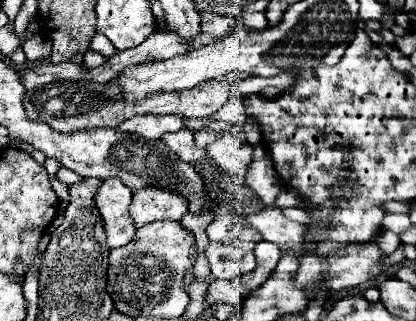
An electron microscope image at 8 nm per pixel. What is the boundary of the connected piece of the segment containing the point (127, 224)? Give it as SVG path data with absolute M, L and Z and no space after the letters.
M109 178L97 190L95 204L103 218L107 246L119 248L131 242L131 238L135 236L135 226L129 216L131 190L119 178Z

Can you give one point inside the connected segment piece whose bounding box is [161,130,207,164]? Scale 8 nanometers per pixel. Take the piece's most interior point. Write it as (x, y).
(181, 142)

